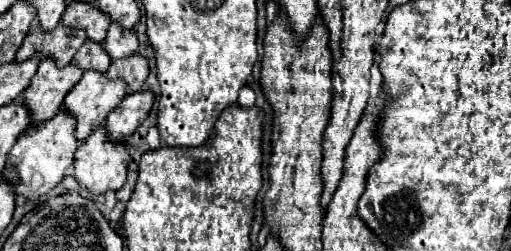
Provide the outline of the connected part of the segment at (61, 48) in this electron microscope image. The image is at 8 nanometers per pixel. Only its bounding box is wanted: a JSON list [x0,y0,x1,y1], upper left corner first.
[16,25,86,67]

